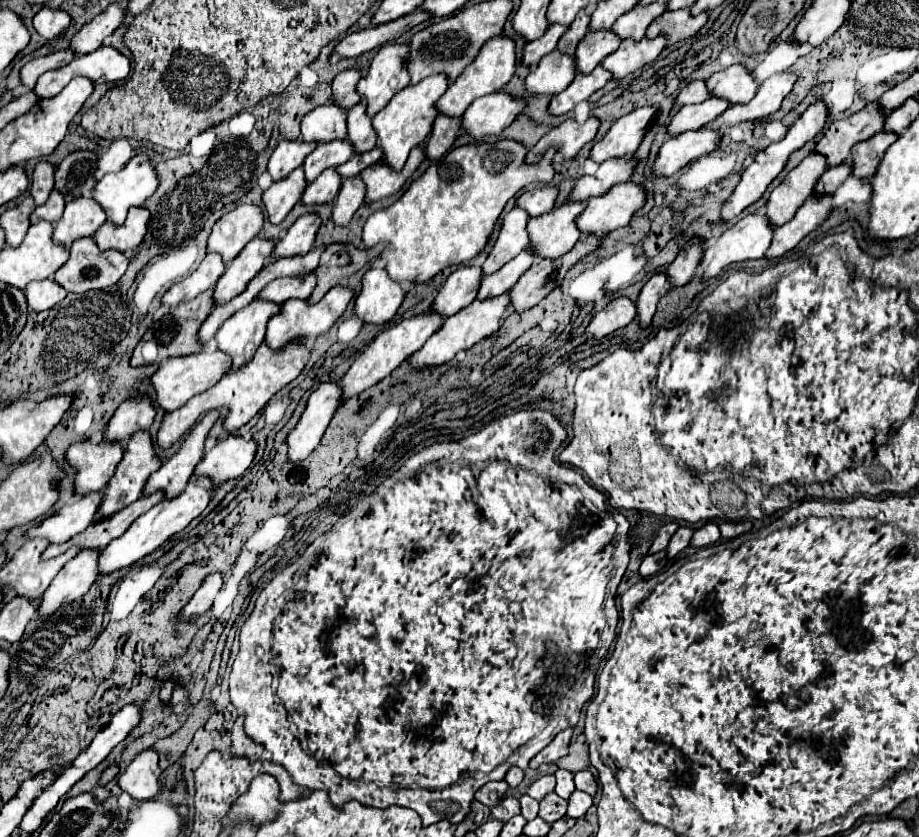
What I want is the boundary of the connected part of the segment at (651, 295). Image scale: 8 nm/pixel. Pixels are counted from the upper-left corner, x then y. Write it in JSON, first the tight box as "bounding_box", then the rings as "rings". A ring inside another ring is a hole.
{"bounding_box":[637,273,667,329],"rings":[[[657,273],[653,275],[641,289],[639,297],[637,297],[637,323],[639,323],[639,329],[645,329],[649,327],[653,315],[655,315],[655,307],[657,307],[657,301],[661,299],[661,295],[667,291],[667,275],[665,273]]]}

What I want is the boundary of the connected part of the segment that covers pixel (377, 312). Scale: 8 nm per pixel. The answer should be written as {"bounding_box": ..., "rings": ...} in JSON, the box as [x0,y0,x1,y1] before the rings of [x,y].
{"bounding_box":[355,267,405,325],"rings":[[[371,267],[363,275],[363,289],[355,299],[355,313],[373,325],[393,319],[405,299],[405,289],[391,281],[383,267]]]}

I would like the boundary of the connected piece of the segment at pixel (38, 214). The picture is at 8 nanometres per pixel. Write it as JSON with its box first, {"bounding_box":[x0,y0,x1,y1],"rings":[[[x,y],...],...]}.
{"bounding_box":[29,191,65,223],"rings":[[[51,191],[49,199],[31,213],[31,219],[29,221],[31,223],[37,223],[37,221],[57,223],[59,221],[59,215],[63,215],[63,207],[65,207],[63,195],[59,195],[59,191]]]}

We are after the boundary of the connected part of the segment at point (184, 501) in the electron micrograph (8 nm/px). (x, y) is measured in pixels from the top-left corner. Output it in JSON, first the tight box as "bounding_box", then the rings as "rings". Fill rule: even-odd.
{"bounding_box":[99,477,213,573],"rings":[[[197,477],[193,481],[187,483],[187,487],[183,489],[183,493],[179,493],[177,497],[173,499],[163,499],[159,501],[155,507],[151,507],[145,515],[137,517],[131,527],[115,541],[111,541],[103,551],[101,551],[101,557],[99,557],[99,567],[101,567],[101,573],[111,573],[111,571],[117,571],[121,567],[129,567],[133,565],[135,561],[143,559],[145,555],[153,553],[155,549],[159,549],[171,535],[183,531],[197,515],[203,513],[203,509],[209,505],[211,501],[211,495],[213,495],[213,483],[209,477]]]}

